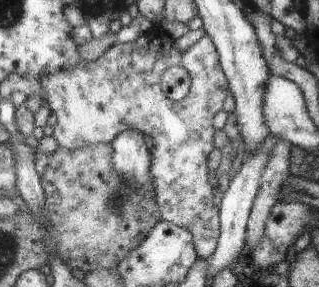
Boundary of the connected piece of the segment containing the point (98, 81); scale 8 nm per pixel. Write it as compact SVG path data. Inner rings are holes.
M157 23L136 40L109 47L109 50L93 62L81 61L81 64L77 64L67 72L51 72L37 81L45 90L51 112L57 117L52 136L61 148L75 150L97 143L112 143L115 136L127 128L135 128L143 135L149 134L153 138L155 146L150 150L149 176L151 176L160 219L191 232L197 256L208 260L217 248L220 220L219 211L213 204L216 189L209 182L207 158L214 149L216 129L213 128L213 116L222 110L223 100L230 92L227 77L221 70L219 55L211 37L204 33L196 43L181 50L178 41L169 38L169 34L165 34ZM174 65L183 65L190 76L189 94L185 99L177 102L167 98L160 88L162 68Z

